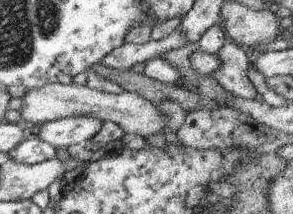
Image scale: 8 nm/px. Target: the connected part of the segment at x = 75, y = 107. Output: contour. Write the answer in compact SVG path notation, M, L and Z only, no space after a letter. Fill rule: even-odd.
M60 83L45 84L40 88L29 88L21 98L24 107L19 111L25 125L38 126L51 120L89 116L98 120L111 120L123 129L124 133L145 137L157 131L163 131L163 117L159 116L156 105L139 97L137 94L122 91L120 94L89 89L75 83L61 85Z

